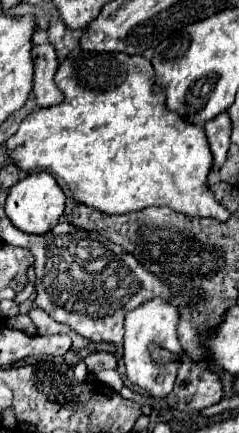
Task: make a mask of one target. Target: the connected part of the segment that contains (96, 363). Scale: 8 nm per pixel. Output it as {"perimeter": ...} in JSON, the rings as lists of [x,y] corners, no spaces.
{"perimeter":[[[93,352],[83,362],[87,364],[89,374],[97,374],[97,372],[111,370],[111,368],[117,366],[117,358],[113,354],[109,354],[109,352]]]}

